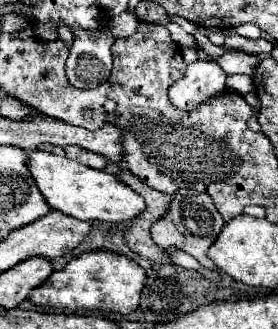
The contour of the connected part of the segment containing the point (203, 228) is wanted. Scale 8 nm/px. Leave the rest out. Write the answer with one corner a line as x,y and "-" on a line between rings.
180,189
172,197
172,205
170,205
168,213
156,225
152,225
152,239
162,249
180,249
180,251
192,255
202,267
216,269
216,265
208,257
208,249
220,235
222,227
224,227
224,219
216,211
212,199
208,199
206,193
196,193
192,189

